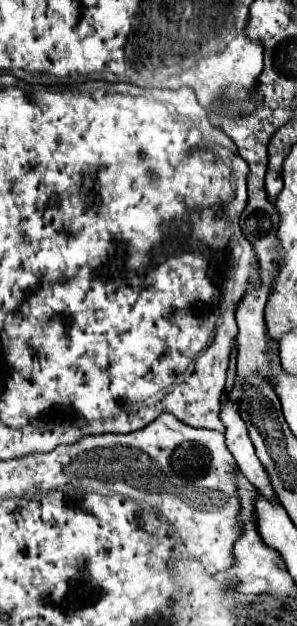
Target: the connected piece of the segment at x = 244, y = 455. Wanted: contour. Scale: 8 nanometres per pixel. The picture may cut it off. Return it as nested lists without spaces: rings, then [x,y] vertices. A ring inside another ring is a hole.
[[[228,399],[222,403],[222,413],[220,413],[222,423],[226,425],[226,447],[230,449],[232,457],[236,459],[236,463],[240,465],[240,469],[246,473],[248,481],[266,497],[276,497],[268,475],[262,467],[262,463],[258,461],[256,453],[254,453],[254,445],[248,437],[248,429],[244,425],[244,421],[238,415],[236,405]]]

